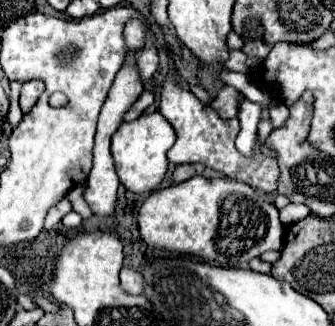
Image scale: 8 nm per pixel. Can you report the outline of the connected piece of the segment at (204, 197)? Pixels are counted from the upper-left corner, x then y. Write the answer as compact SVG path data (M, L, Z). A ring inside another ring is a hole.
M196 176L152 192L140 208L138 228L142 240L152 248L192 254L204 262L216 262L216 266L222 268L246 268L248 262L258 258L262 252L284 248L284 228L278 218L278 208L252 186L230 178L208 180ZM232 194L236 202L236 218L224 222L224 202Z

